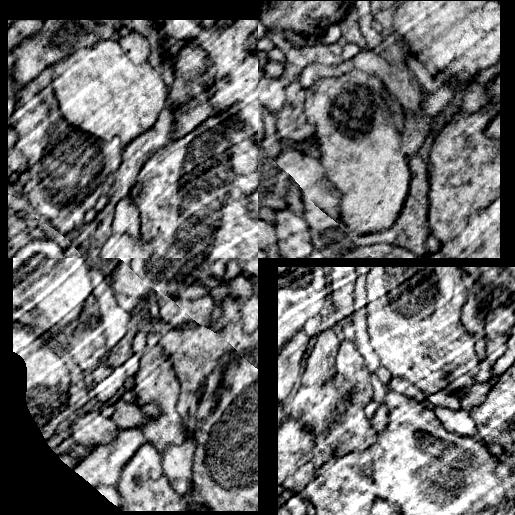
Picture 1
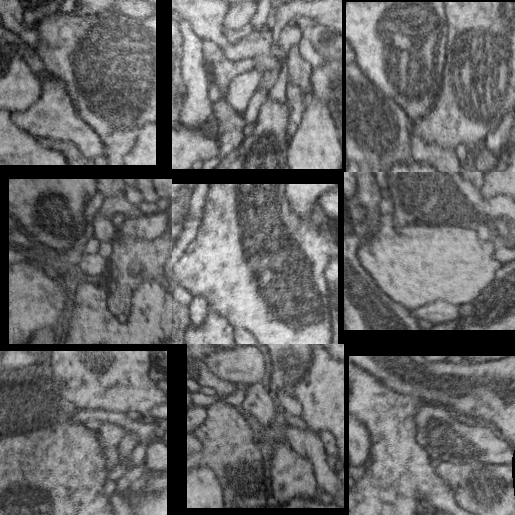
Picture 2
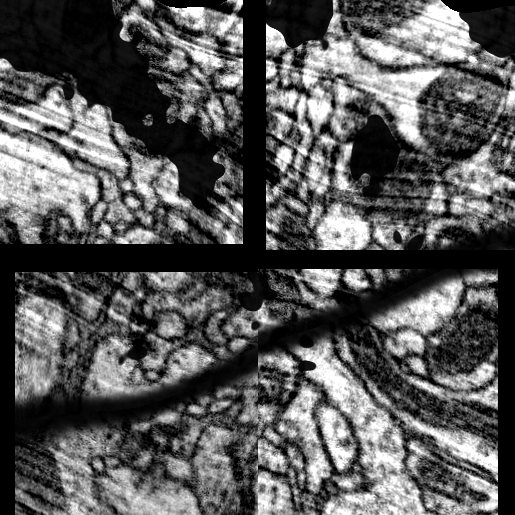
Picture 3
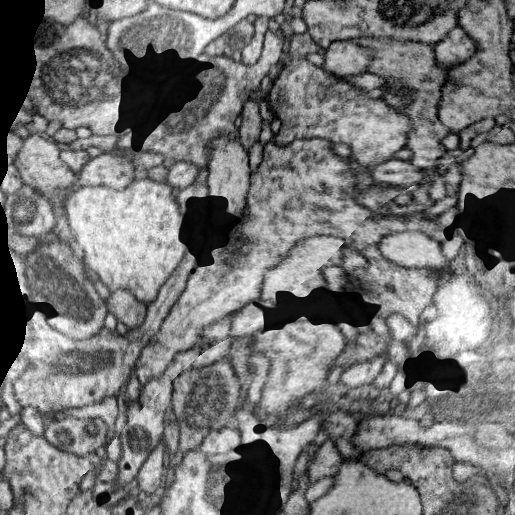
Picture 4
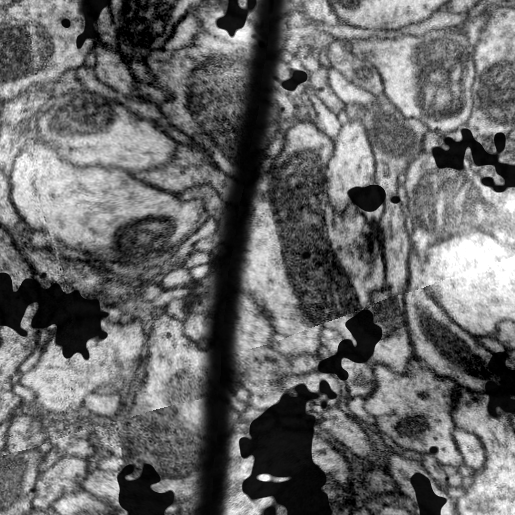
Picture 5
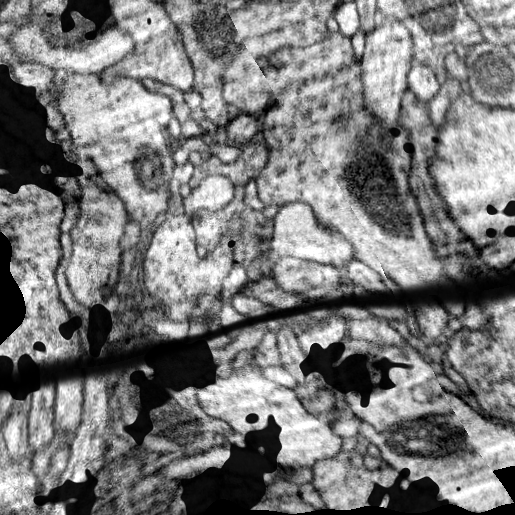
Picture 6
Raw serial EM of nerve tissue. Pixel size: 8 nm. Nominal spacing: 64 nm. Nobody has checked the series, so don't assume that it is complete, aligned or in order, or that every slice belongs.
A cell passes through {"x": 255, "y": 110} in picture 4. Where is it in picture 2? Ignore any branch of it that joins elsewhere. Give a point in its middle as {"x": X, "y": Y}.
{"x": 300, "y": 72}

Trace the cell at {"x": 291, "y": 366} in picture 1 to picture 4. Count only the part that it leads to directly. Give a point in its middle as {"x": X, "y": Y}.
{"x": 199, "y": 401}

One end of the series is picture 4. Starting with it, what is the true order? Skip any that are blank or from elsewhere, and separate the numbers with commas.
4, 6, 3, 2, 5, 1

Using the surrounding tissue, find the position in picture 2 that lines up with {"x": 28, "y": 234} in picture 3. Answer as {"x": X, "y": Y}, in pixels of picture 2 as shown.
{"x": 29, "y": 225}

